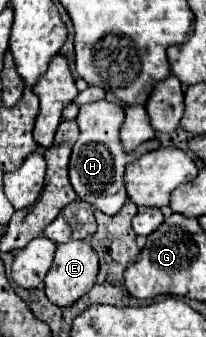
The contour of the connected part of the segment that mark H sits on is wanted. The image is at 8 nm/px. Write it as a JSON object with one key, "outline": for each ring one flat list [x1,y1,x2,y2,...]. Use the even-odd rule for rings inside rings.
{"outline":[[94,101,94,103,80,105,76,123,80,127,80,137,72,149,70,183,82,201,94,205,96,209,100,209,106,215,118,213,128,199,126,189,124,189,124,179,122,179,124,167,130,161,138,159,140,155,152,151,154,147,160,147,158,139,156,139,156,143,154,141,144,143,134,153,124,153,124,149,120,145,120,137,118,137,120,125,124,123,124,109,118,103,110,103,110,101]]}

